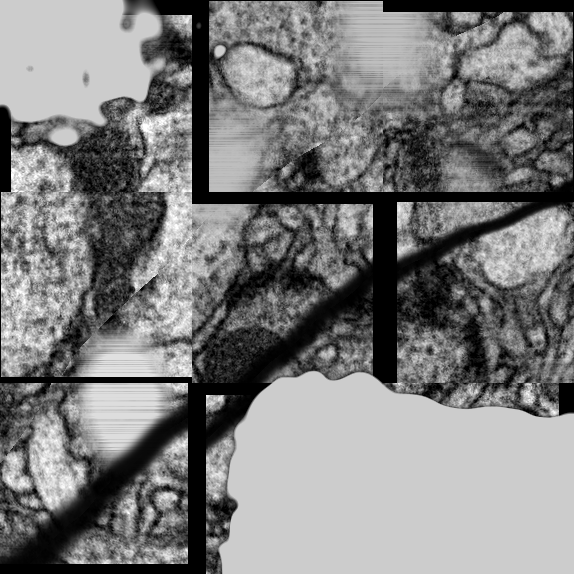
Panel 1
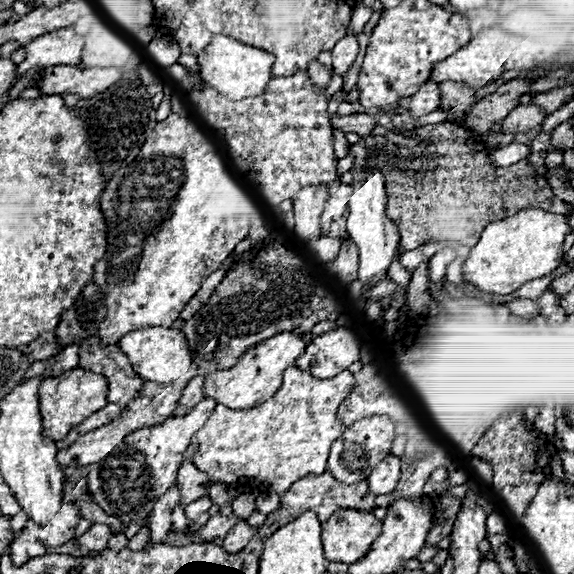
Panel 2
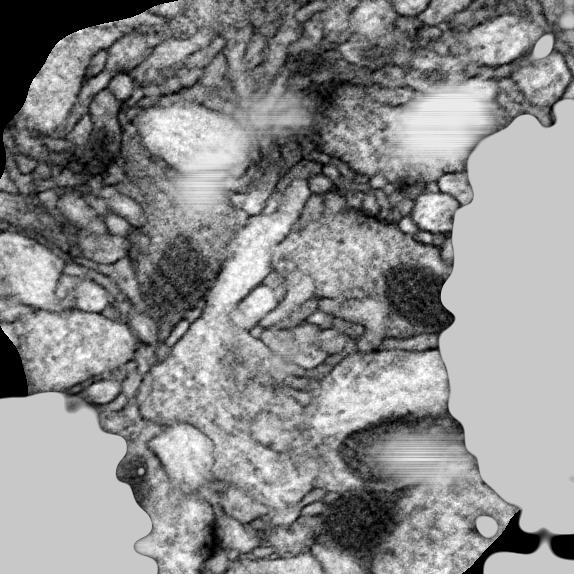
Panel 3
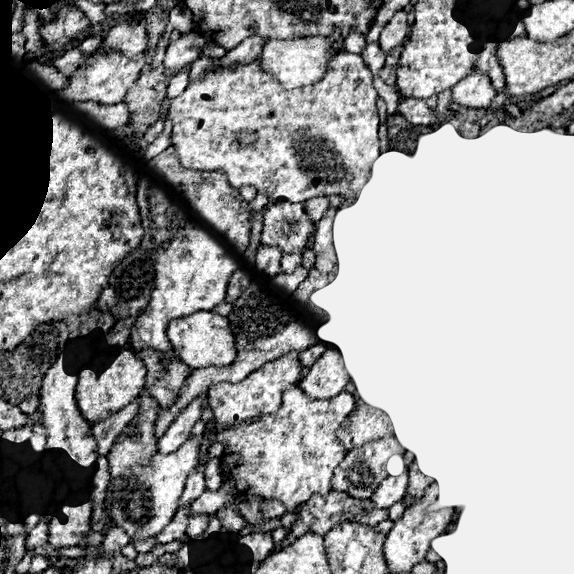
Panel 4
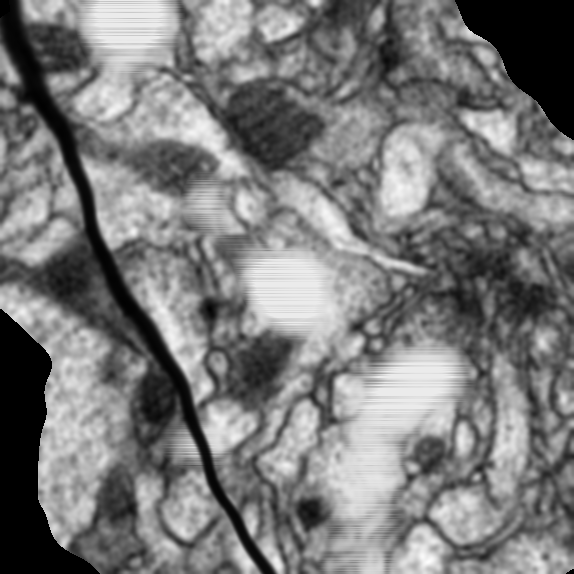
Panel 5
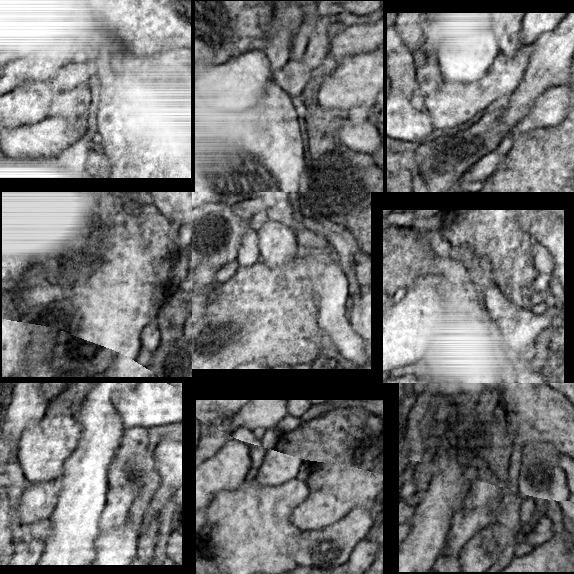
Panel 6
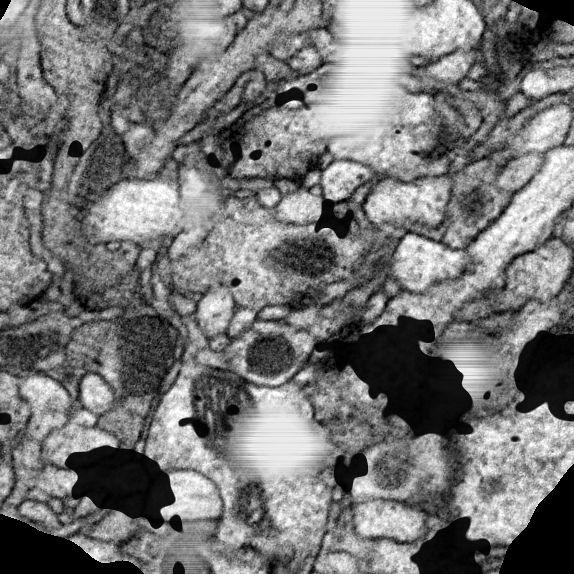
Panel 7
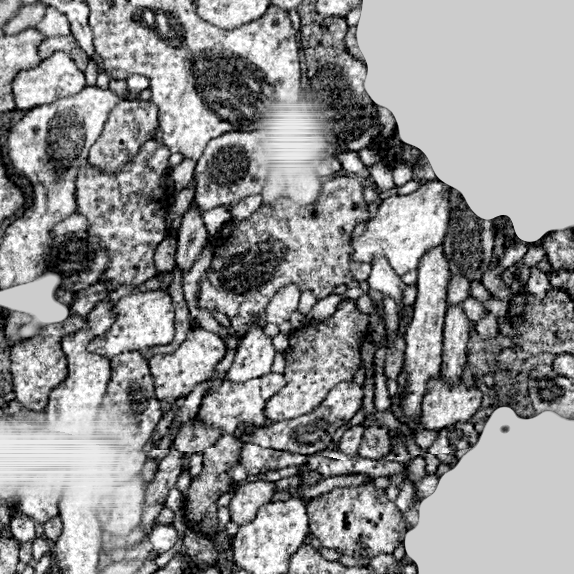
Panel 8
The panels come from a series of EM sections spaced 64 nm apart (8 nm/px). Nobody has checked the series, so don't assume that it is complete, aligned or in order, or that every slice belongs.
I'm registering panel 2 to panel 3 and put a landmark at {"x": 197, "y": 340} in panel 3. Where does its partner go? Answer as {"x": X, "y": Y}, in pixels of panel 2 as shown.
{"x": 321, "y": 154}

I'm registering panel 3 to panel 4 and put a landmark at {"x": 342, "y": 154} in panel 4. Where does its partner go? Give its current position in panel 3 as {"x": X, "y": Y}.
{"x": 216, "y": 352}

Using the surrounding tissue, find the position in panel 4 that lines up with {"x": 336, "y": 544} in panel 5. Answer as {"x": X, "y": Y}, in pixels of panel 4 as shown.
{"x": 238, "y": 505}

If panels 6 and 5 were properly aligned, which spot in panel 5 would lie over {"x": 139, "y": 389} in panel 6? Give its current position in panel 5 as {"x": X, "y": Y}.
{"x": 209, "y": 420}

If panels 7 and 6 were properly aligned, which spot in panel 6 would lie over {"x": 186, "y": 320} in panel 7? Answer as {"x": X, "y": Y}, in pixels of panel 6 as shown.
{"x": 300, "y": 227}

